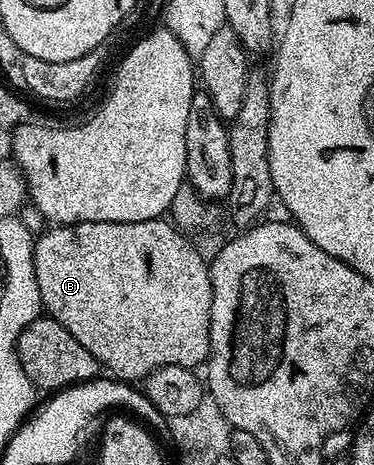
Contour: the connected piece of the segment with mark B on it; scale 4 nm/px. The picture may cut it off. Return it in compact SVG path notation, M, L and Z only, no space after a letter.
M166 219L146 220L145 222L81 222L70 226L51 226L48 232L39 232L33 250L33 270L37 272L37 290L41 290L41 302L43 312L51 319L61 322L89 354L104 369L107 368L112 377L120 382L139 382L149 373L158 368L168 368L169 366L181 366L192 370L206 365L207 355L211 349L209 342L209 318L211 317L211 307L213 306L213 290L211 289L211 270L208 261L203 260L203 256L182 236L174 223Z

